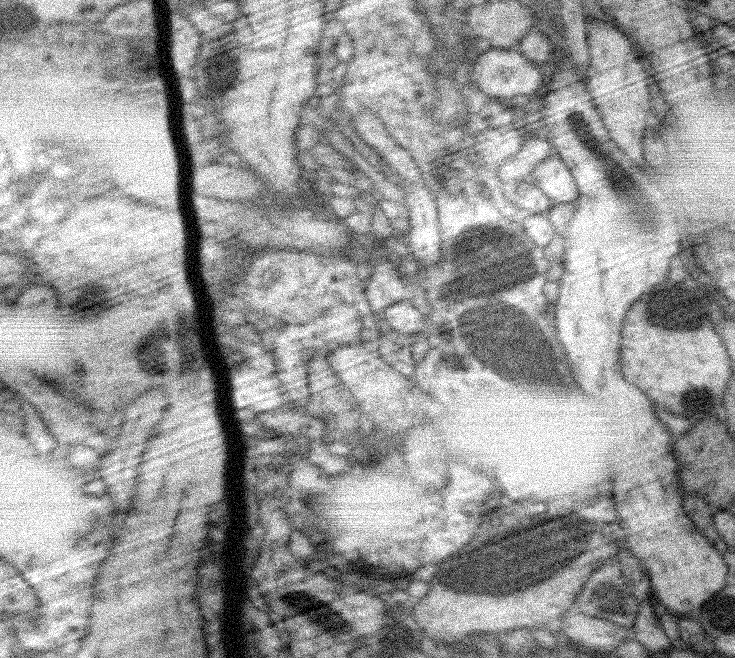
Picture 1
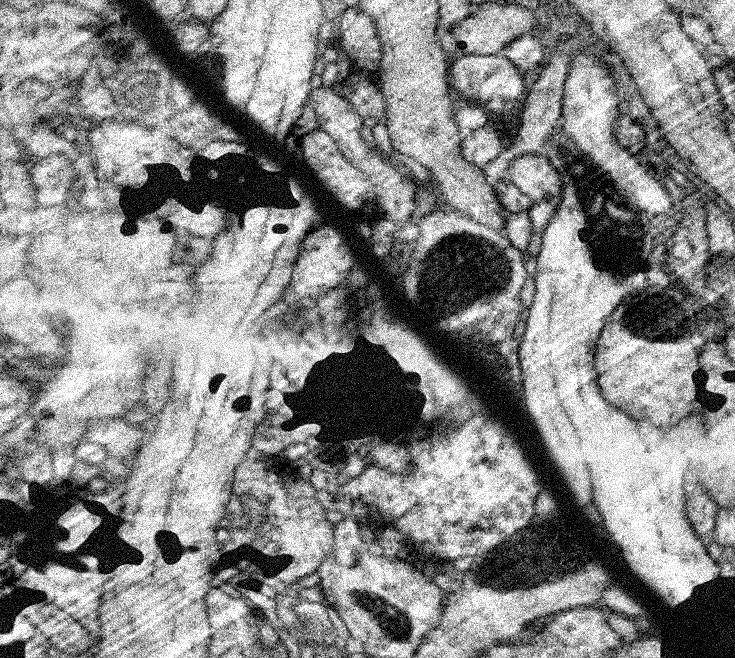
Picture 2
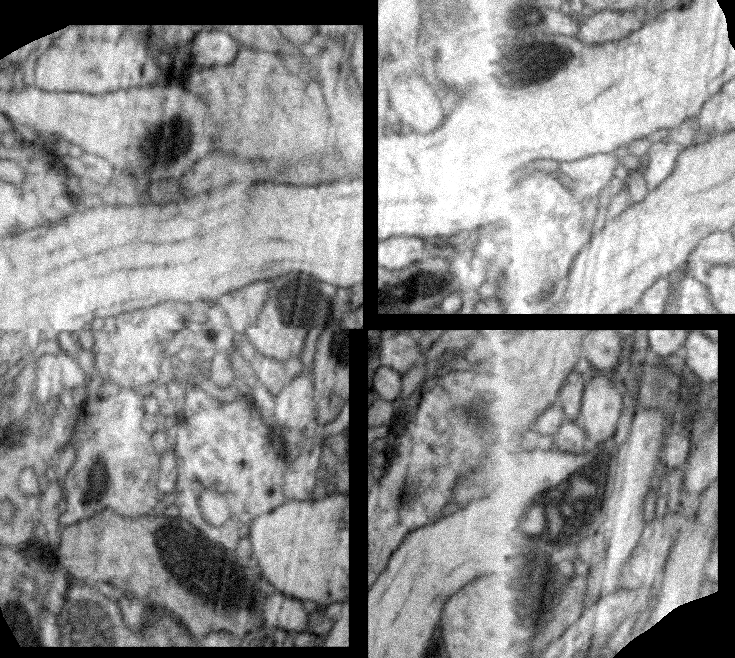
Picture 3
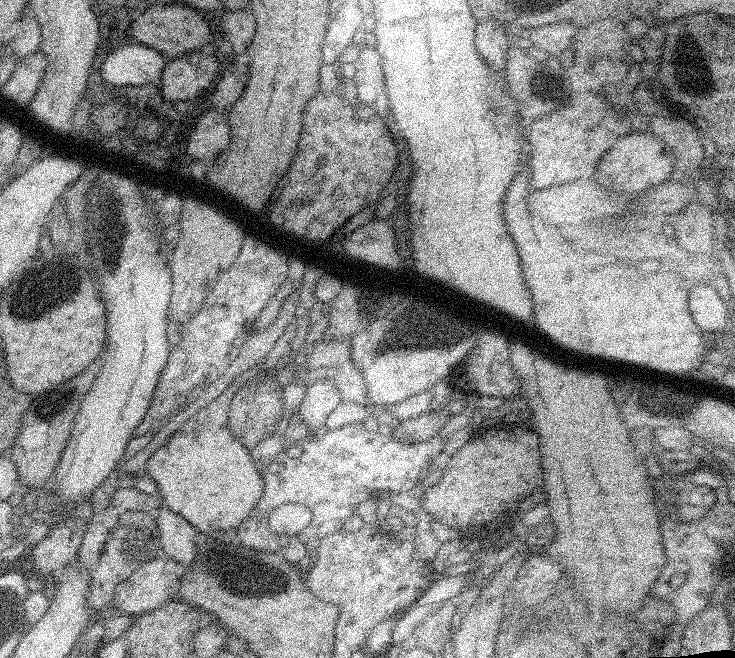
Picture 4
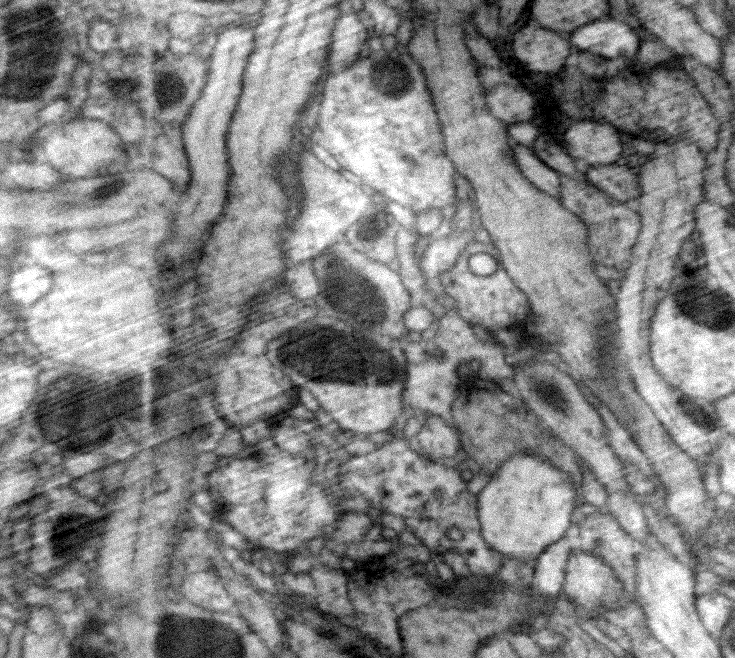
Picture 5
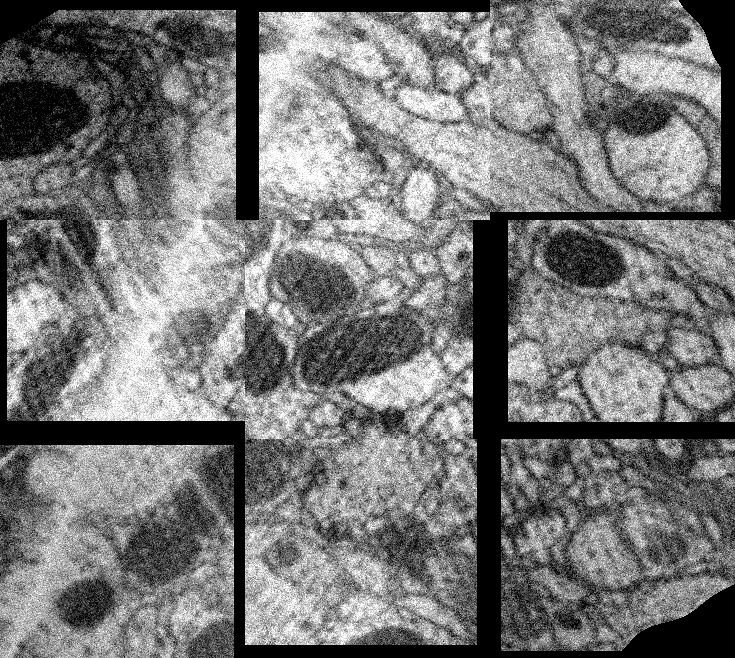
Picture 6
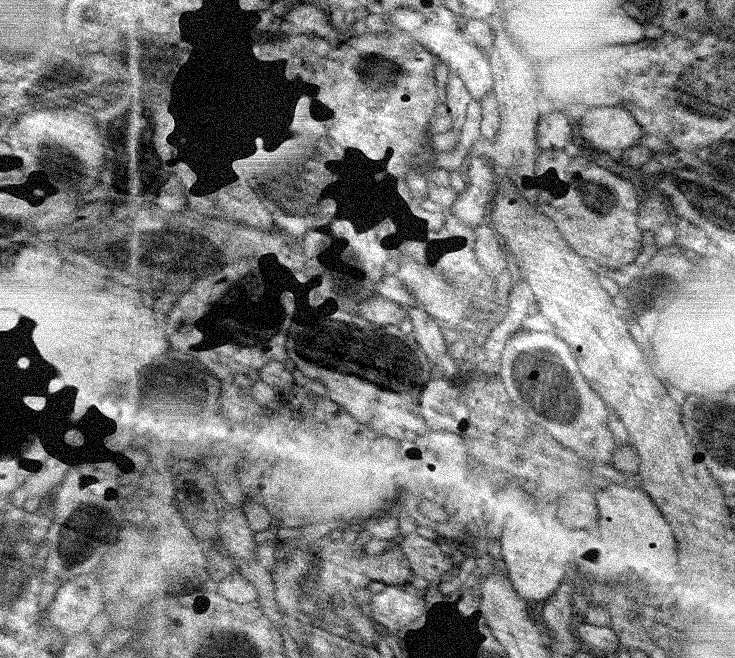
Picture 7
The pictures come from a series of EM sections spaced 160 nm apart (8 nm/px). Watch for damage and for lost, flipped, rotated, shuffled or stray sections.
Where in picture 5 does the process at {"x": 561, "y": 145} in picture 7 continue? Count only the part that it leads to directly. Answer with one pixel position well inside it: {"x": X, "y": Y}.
{"x": 546, "y": 147}

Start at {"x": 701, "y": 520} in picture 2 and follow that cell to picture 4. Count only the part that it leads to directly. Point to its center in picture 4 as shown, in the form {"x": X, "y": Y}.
{"x": 45, "y": 427}

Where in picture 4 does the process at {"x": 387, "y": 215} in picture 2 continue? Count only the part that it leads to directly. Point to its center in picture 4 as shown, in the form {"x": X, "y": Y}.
{"x": 368, "y": 76}

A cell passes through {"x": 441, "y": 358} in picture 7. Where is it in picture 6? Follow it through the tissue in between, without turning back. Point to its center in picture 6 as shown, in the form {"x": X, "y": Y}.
{"x": 384, "y": 261}

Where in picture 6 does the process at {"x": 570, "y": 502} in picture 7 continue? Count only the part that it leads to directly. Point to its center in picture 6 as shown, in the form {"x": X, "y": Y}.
{"x": 691, "y": 346}

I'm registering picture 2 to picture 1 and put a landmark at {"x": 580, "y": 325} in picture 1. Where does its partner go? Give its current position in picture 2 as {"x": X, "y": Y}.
{"x": 548, "y": 339}

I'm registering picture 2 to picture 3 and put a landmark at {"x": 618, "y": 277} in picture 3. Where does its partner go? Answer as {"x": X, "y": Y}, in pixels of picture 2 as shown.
{"x": 430, "y": 123}

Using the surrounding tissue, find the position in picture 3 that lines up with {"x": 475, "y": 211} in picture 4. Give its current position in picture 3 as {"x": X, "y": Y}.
{"x": 445, "y": 154}

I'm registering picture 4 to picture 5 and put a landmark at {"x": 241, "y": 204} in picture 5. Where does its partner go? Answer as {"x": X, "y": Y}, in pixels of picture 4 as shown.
{"x": 483, "y": 230}

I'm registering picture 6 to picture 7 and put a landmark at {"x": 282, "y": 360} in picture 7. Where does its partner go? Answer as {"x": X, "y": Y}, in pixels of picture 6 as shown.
{"x": 310, "y": 386}

